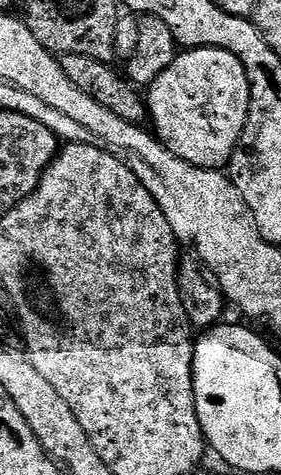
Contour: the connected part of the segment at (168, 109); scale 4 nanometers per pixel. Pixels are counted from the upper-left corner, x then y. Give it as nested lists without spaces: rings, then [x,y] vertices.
[[[187,49],[179,52],[175,59],[163,71],[154,82],[148,86],[148,117],[152,124],[152,132],[162,145],[168,151],[172,151],[172,155],[176,155],[180,159],[184,159],[184,163],[192,163],[196,167],[204,167],[205,169],[221,170],[223,167],[229,166],[230,156],[233,155],[238,140],[242,137],[242,132],[246,126],[248,119],[248,111],[250,110],[250,84],[248,83],[248,75],[244,71],[244,63],[240,63],[240,59],[236,59],[236,55],[232,55],[223,49]]]

